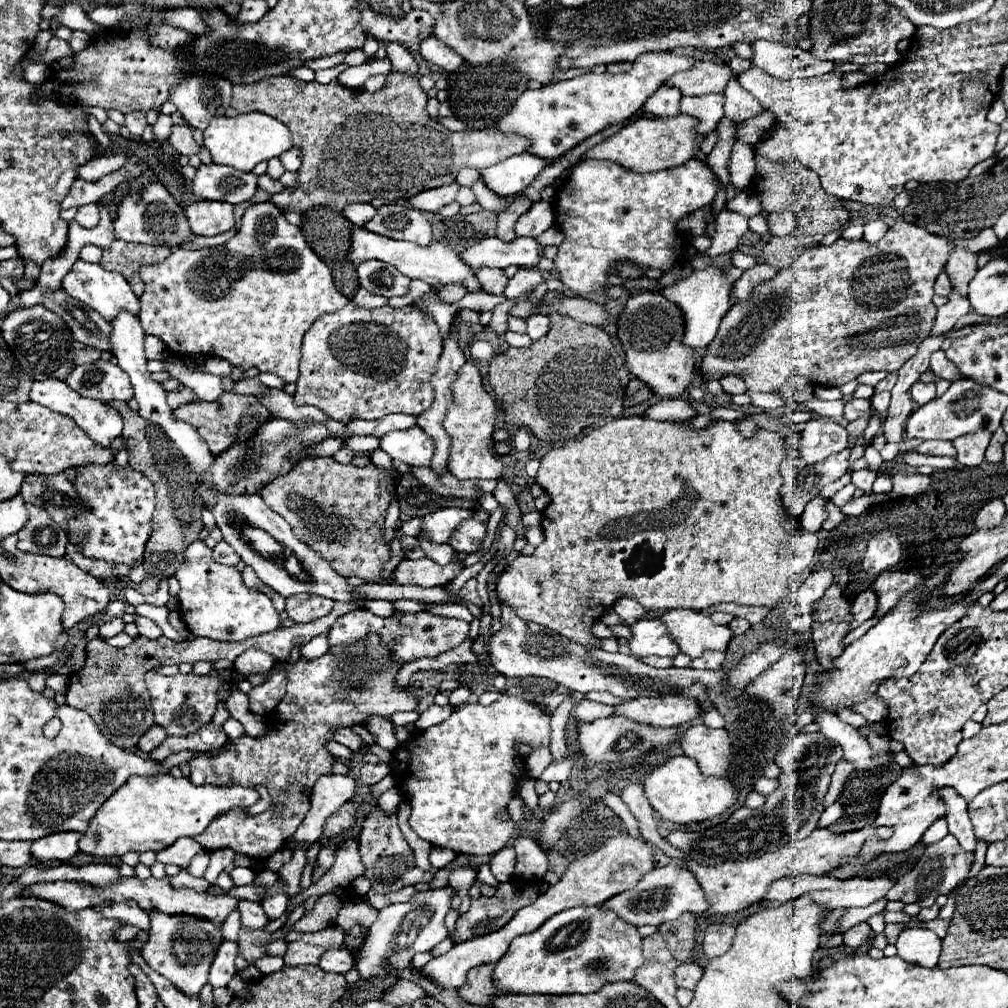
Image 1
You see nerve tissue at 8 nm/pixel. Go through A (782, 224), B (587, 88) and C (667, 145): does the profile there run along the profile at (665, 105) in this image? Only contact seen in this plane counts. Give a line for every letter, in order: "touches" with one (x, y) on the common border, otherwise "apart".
A: apart
B: touches (649, 95)
C: touches (668, 116)

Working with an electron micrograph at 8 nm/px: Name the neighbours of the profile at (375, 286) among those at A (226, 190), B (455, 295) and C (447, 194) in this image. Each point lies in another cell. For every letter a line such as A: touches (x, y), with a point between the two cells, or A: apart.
A: apart
B: apart
C: apart

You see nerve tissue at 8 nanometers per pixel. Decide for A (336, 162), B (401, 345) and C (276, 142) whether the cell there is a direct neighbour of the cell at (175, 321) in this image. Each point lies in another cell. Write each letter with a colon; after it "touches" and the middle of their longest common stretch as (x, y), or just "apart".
A: touches (276, 205)
B: touches (304, 334)
C: apart

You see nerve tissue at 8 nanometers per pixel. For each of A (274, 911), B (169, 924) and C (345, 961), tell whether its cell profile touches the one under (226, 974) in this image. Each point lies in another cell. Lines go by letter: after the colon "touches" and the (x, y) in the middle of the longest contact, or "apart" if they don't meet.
A: apart
B: touches (213, 959)
C: apart

